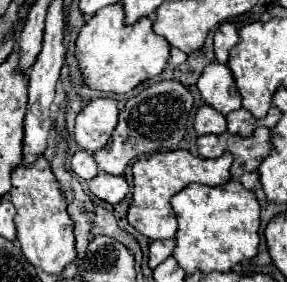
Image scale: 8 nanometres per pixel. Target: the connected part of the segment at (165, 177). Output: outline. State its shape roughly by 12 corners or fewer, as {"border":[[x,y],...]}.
{"border":[[230,152],[152,154],[132,168],[128,222],[174,238],[170,198],[192,182],[226,184]]}

